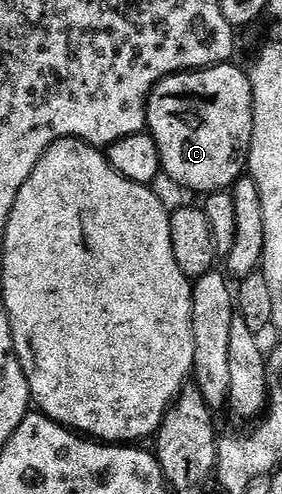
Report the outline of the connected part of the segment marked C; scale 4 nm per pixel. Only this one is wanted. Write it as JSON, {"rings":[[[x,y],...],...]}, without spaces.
{"rings":[[[236,63],[171,73],[148,95],[147,132],[158,143],[160,168],[193,194],[231,190],[245,172],[252,142],[252,78]]]}

